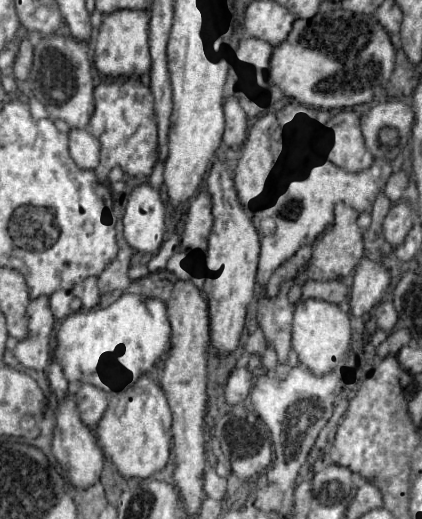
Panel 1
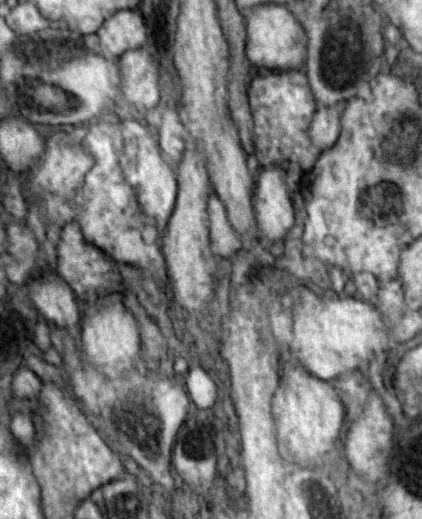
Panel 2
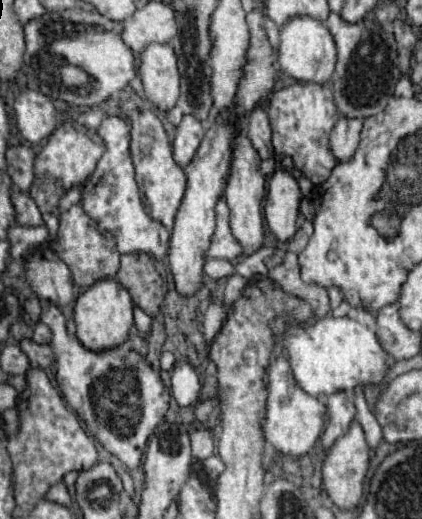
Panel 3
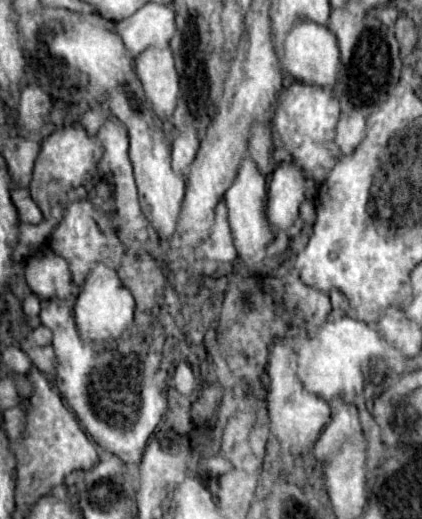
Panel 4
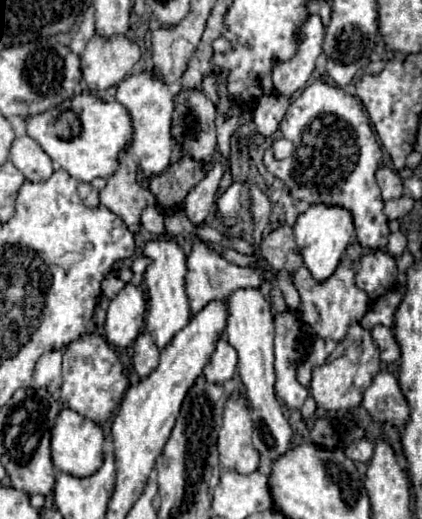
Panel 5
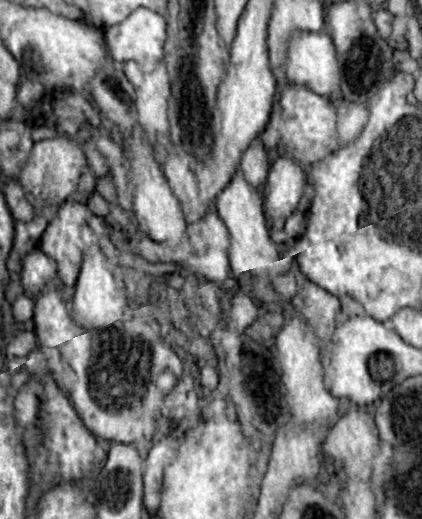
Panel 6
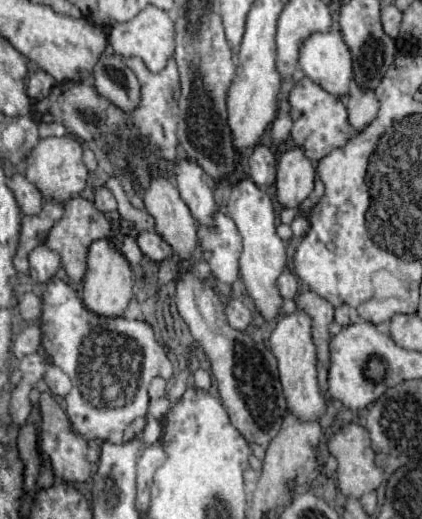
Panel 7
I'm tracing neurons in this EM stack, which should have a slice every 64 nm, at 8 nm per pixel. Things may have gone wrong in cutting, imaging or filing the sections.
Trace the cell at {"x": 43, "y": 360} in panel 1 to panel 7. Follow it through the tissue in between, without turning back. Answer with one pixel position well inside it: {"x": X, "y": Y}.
{"x": 410, "y": 332}

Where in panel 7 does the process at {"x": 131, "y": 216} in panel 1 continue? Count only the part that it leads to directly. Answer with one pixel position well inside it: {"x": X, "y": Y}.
{"x": 296, "y": 174}

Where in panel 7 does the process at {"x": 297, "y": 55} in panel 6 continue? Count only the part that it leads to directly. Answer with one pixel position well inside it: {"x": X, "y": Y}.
{"x": 324, "y": 58}

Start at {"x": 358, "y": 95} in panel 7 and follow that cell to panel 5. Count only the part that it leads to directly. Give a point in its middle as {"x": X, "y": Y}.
{"x": 47, "y": 374}

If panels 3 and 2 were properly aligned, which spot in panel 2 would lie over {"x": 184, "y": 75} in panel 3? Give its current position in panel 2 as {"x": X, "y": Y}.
{"x": 161, "y": 80}

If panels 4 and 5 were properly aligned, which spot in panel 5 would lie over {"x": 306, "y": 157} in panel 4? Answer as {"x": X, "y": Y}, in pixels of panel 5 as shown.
{"x": 101, "y": 346}

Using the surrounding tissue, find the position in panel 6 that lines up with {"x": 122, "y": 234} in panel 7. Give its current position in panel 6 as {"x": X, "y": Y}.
{"x": 115, "y": 237}

